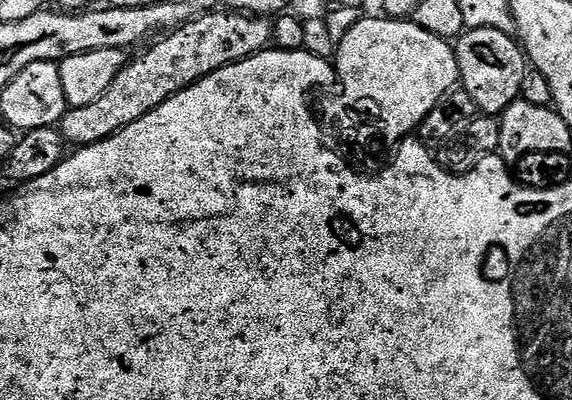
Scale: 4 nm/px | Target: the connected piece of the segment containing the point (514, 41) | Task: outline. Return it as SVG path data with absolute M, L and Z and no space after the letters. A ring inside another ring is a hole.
M495 28L466 30L455 42L457 77L460 89L475 100L478 111L485 116L500 116L512 102L521 98L527 59L521 43L513 34Z

